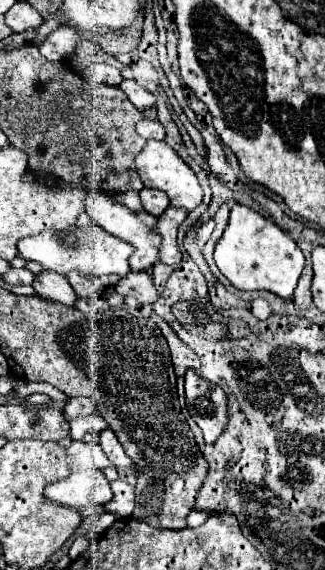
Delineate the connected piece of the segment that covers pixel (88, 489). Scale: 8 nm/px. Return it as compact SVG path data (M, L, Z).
M88 470L88 476L84 478L68 476L60 482L46 486L44 496L54 504L80 510L108 504L112 500L112 490L100 470Z

